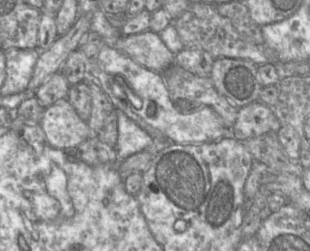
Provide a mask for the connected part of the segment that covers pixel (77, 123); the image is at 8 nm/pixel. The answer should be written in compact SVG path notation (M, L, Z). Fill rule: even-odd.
M66 98L45 108L39 124L45 133L46 143L56 149L73 150L90 138L87 122L78 116Z

